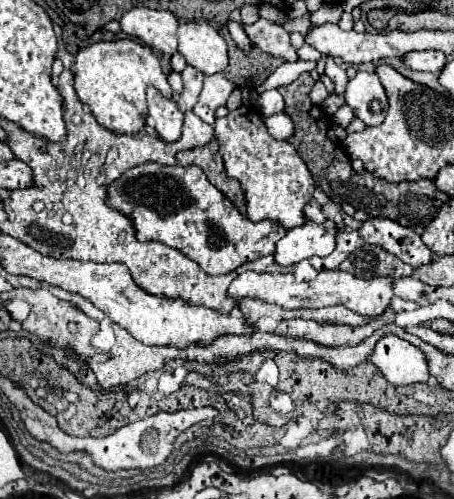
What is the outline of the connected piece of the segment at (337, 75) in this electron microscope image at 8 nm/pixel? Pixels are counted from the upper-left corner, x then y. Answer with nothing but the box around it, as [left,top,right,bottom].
[325,56,347,94]

